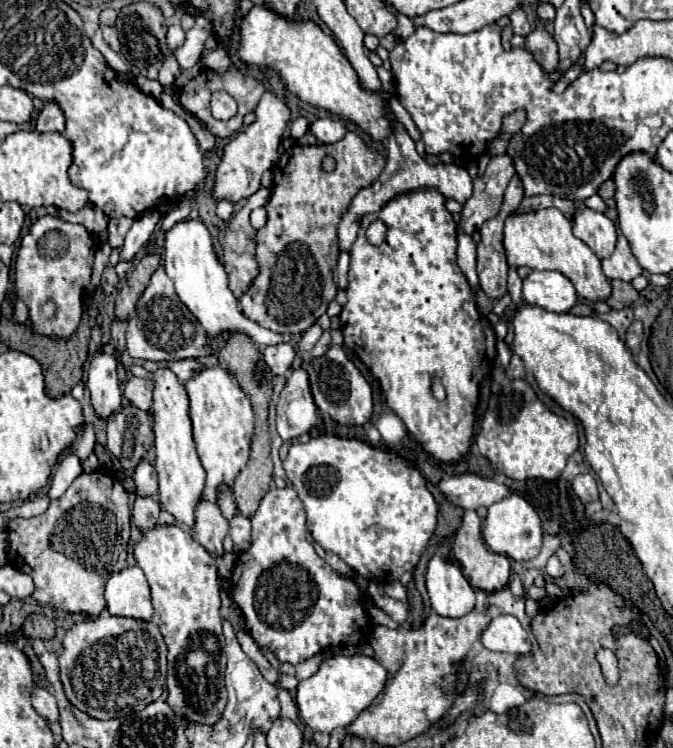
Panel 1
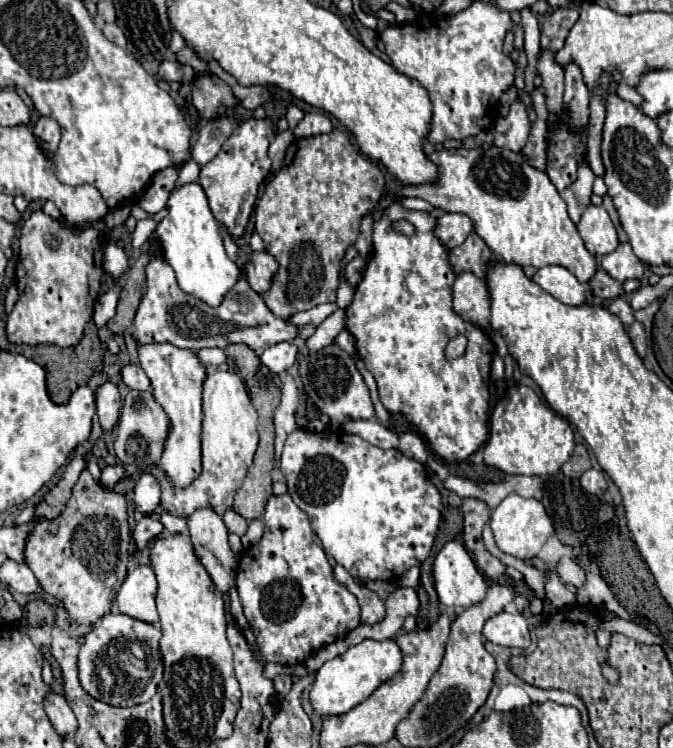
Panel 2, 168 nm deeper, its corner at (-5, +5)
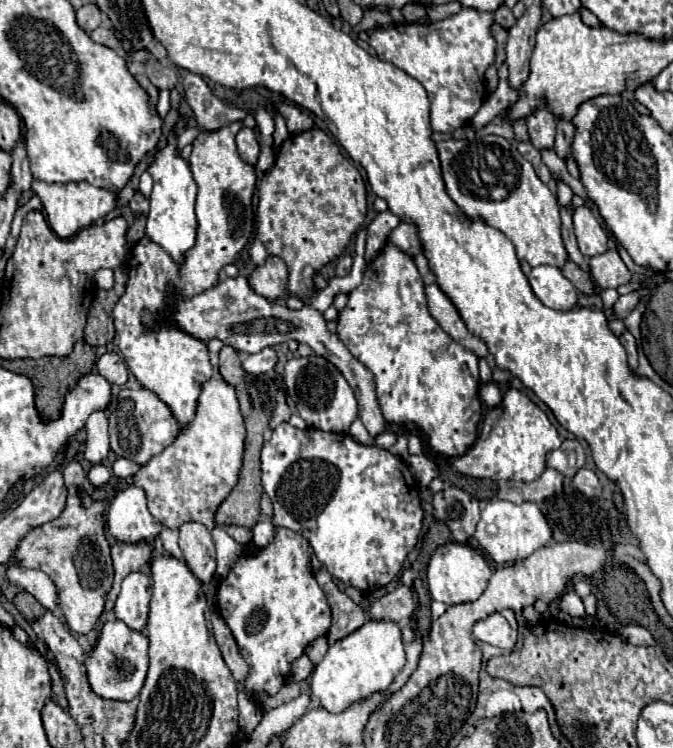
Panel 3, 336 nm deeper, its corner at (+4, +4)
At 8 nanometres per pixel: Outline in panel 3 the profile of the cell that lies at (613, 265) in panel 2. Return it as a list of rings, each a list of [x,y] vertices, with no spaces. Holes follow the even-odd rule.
[[[607,250],[605,254],[593,256],[589,260],[589,266],[591,266],[591,274],[601,290],[619,288],[621,284],[627,284],[631,280],[631,272],[619,258],[617,250]]]

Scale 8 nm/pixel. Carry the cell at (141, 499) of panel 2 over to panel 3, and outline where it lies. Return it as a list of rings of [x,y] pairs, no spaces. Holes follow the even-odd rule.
[[[129,486],[121,490],[107,508],[107,530],[109,534],[127,544],[137,542],[153,542],[155,536],[161,532],[159,520],[147,508],[145,492],[137,486]]]

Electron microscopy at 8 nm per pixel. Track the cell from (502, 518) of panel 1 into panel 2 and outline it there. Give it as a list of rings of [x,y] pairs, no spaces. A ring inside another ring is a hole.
[[[516,493],[508,495],[494,511],[490,517],[490,527],[494,533],[494,541],[498,545],[498,549],[502,553],[514,555],[518,559],[532,559],[540,553],[542,545],[546,543],[546,539],[554,533],[554,525],[544,509],[544,505],[538,499],[524,499]]]

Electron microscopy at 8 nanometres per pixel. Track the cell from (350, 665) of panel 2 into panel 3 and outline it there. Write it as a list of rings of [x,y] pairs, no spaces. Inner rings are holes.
[[[367,620],[349,636],[337,640],[311,674],[311,692],[329,712],[343,712],[351,704],[385,690],[405,666],[401,630],[391,620]]]

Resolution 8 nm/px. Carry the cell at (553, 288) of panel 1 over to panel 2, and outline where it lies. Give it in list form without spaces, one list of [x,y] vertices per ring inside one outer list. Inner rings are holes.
[[[560,265],[542,267],[534,273],[532,281],[564,305],[582,305],[586,299],[584,297],[586,287],[566,267]]]

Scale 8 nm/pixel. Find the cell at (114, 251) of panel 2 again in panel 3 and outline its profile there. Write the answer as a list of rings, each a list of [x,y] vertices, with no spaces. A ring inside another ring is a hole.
[[[99,270],[97,274],[95,274],[95,282],[97,282],[97,286],[99,288],[105,288],[105,290],[109,290],[111,286],[113,286],[113,272],[111,270]]]

